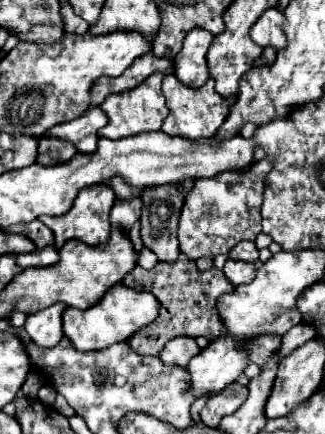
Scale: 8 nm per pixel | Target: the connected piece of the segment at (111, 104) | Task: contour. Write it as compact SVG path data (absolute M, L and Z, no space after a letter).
M156 72L152 76L148 76L138 88L124 92L124 94L114 94L108 96L98 108L104 110L104 114L108 116L108 124L104 128L98 130L98 136L106 136L112 140L118 138L126 138L126 136L134 136L140 132L154 132L162 128L162 122L168 116L168 108L166 108L166 100L162 94L162 78L166 74L164 72Z

